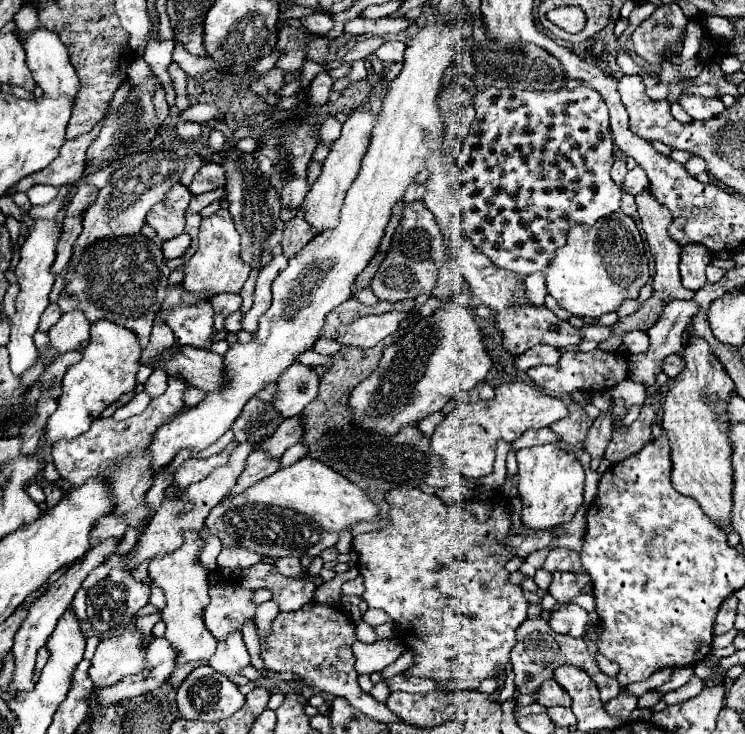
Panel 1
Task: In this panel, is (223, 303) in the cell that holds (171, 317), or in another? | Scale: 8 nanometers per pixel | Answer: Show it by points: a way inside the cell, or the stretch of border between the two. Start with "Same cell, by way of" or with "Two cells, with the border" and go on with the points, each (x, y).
Two cells, with the border (209, 299), (214, 309), (213, 327), (216, 331)

